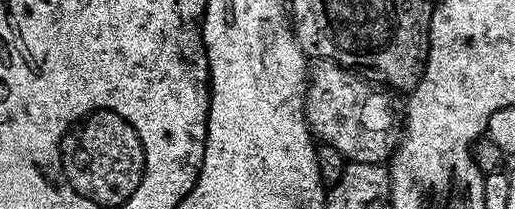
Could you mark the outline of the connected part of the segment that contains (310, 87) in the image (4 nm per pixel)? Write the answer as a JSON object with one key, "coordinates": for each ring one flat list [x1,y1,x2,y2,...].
{"coordinates":[[327,58,313,59,309,68,310,83,306,85,306,123,310,126,310,133,319,143,336,148,336,152,343,154,349,161,385,163,404,137,404,118,399,107,397,110,390,99,391,91,363,80,355,71]]}

